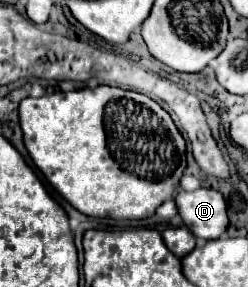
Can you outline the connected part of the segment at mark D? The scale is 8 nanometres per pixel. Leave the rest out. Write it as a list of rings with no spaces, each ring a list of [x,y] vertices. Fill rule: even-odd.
[[[199,188],[193,192],[181,190],[175,196],[179,214],[185,226],[203,240],[217,240],[229,228],[225,198],[217,190]]]

